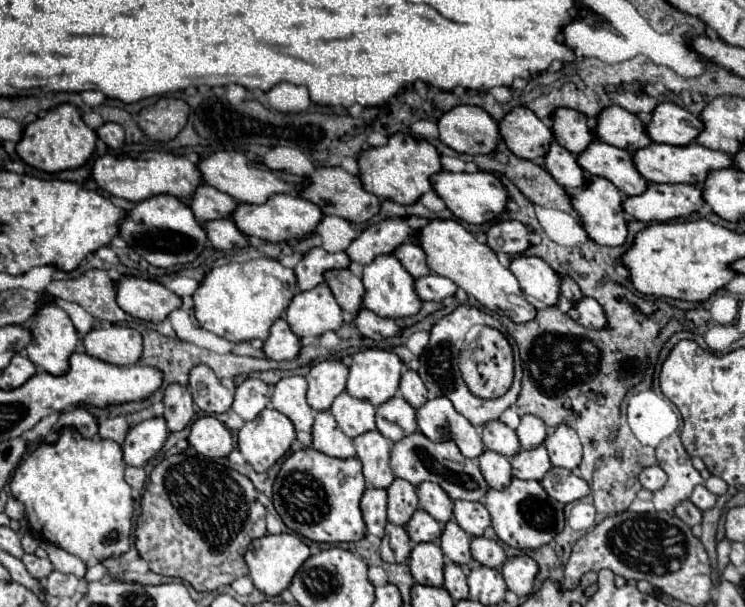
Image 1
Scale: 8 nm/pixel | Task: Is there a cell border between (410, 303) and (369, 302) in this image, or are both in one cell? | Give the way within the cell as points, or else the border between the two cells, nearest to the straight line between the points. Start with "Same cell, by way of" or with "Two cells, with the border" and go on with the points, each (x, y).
Same cell, by way of (390, 308)

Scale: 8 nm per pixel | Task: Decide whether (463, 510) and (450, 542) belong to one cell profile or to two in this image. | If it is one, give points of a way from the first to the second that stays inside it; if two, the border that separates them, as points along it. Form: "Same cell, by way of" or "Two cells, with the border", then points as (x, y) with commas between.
Two cells, with the border (453, 519), (458, 523), (458, 526), (460, 526), (460, 528), (464, 530), (464, 532), (467, 532), (472, 537)

